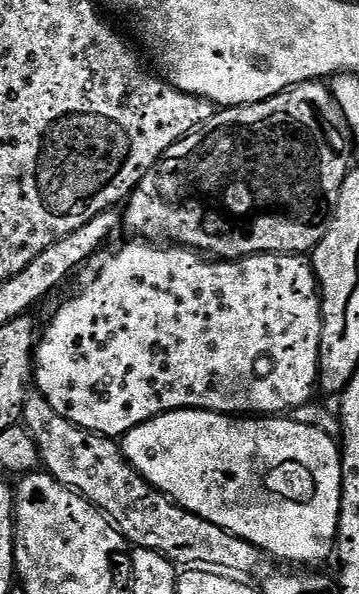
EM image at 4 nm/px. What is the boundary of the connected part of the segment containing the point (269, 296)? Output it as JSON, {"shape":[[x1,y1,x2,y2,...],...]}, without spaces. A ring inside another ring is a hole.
{"shape":[[138,242,138,245,126,244,123,248,115,250,111,256,106,256,102,260,102,265,98,268,98,273,87,282,86,288,82,288,54,317,50,320,50,325,46,329,41,329,36,340,36,347,32,357,34,361,33,383,36,385,37,395,43,396,60,414,60,418,68,418,76,426,80,426,85,432,94,432,98,436,108,436,111,438,121,438,136,426,148,422,165,412,175,412,181,408,199,408,209,412,225,412,227,414,290,414,294,408,302,407,311,403,315,399,314,392,318,388,318,358,320,356,320,334,322,333,322,302,318,290,318,279,314,277,314,269,309,263,306,264,301,255,291,254,288,256,249,256,246,260,228,260,225,262,215,262,210,258,203,258,199,253,181,246,155,246,150,242]]}

